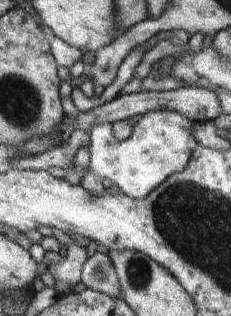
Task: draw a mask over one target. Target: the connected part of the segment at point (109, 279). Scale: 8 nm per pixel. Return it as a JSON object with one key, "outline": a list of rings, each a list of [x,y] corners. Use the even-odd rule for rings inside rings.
{"outline":[[[95,253],[89,257],[83,265],[80,281],[87,289],[122,298],[120,284],[109,255]]]}

